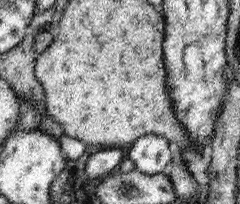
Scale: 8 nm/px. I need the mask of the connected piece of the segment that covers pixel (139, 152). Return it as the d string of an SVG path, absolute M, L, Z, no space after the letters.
M145 134L132 143L128 150L128 158L134 162L135 169L150 175L162 173L162 170L168 166L168 162L174 158L176 147L171 144L164 136L156 136L155 134Z

